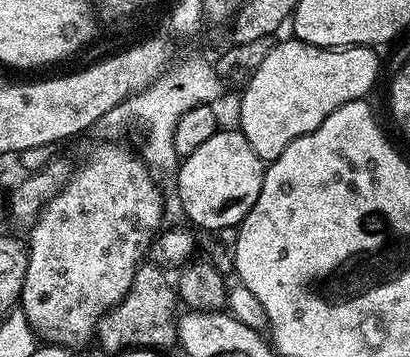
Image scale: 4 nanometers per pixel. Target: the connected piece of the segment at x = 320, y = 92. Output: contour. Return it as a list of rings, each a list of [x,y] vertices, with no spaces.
[[[288,40],[278,41],[267,52],[266,58],[259,64],[256,72],[244,84],[245,95],[241,98],[241,135],[255,148],[255,156],[268,164],[287,148],[299,136],[307,132],[315,132],[335,108],[348,102],[360,102],[365,93],[377,82],[377,53],[372,46],[312,46],[306,42]]]

